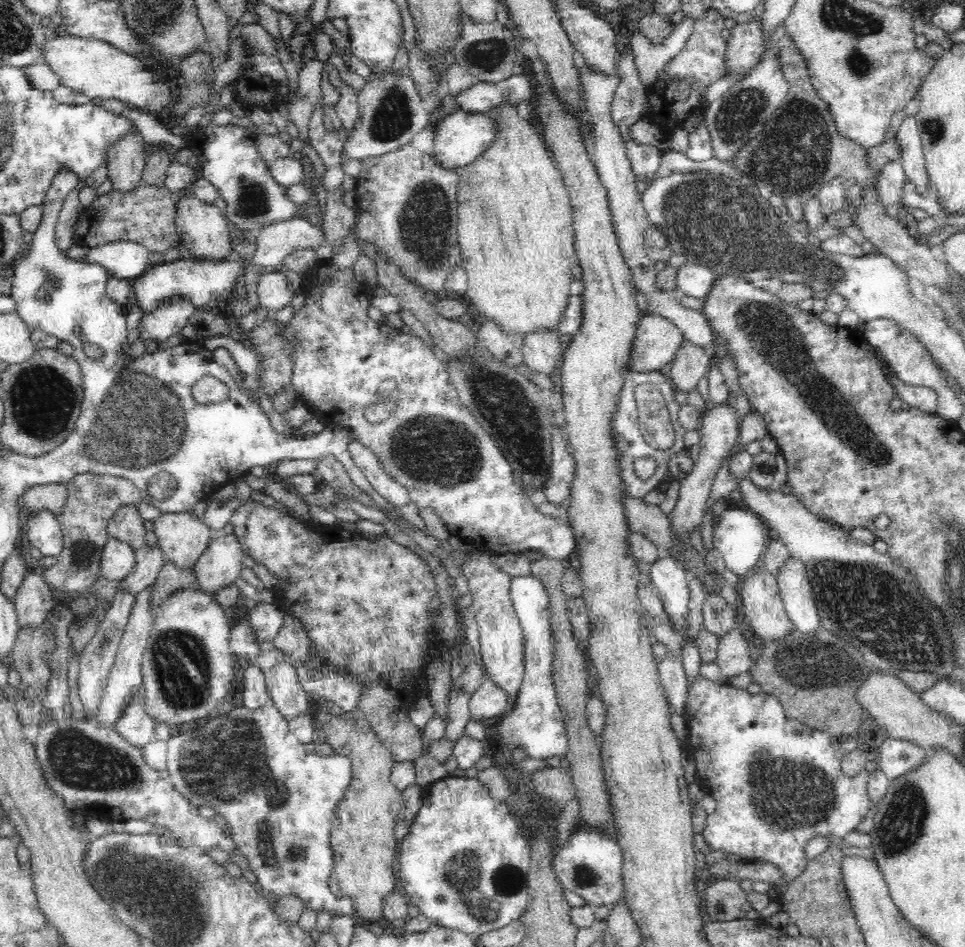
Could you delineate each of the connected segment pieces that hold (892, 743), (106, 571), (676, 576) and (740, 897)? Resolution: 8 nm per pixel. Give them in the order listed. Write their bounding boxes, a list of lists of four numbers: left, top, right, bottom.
[[878,738,924,778],[101,538,136,583],[651,557,690,632],[704,878,746,920]]

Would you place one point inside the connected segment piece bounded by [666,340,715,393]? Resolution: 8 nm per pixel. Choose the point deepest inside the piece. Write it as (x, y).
(691, 362)

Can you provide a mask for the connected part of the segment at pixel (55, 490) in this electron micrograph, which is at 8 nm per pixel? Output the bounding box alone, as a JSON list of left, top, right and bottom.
[22,484,68,517]

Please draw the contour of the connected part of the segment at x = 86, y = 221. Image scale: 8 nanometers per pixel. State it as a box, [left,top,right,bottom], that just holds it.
[74,182,179,252]

